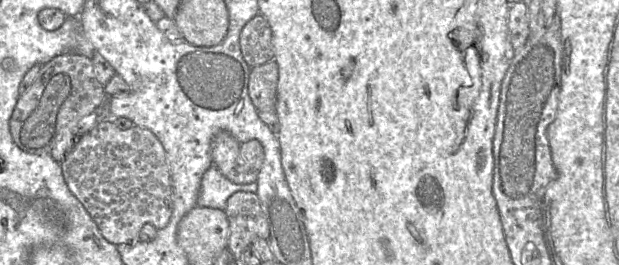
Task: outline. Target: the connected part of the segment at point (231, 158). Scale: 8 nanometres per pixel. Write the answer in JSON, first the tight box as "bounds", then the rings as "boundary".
{"bounds":[211,132,259,184],"boundary":[[[217,132],[211,142],[212,166],[236,184],[256,182],[259,171],[241,156],[239,146],[240,143],[229,132]]]}

